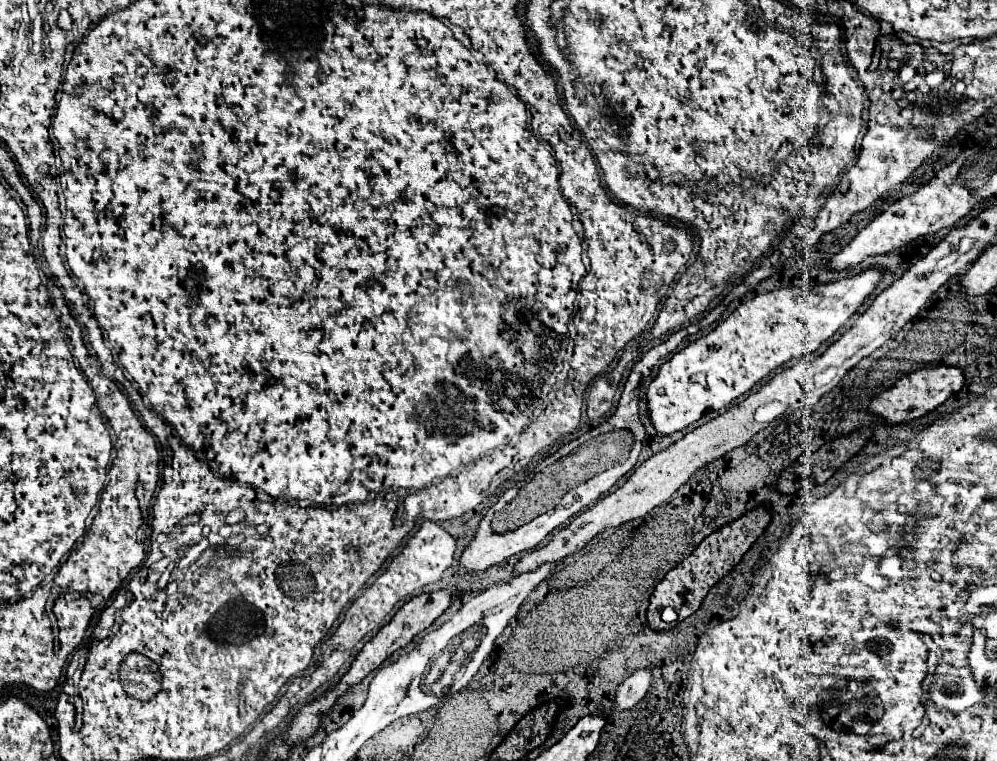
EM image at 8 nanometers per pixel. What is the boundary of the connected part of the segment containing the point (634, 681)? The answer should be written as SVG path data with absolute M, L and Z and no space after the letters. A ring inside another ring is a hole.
M640 669L640 671L634 671L616 691L616 697L614 697L614 709L616 711L626 711L626 709L632 709L638 701L644 699L648 687L650 687L650 671L648 669Z

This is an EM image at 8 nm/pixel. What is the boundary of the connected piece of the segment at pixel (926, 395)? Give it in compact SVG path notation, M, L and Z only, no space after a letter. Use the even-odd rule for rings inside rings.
M936 367L936 369L920 369L910 375L904 375L900 381L896 381L890 389L876 395L868 409L878 415L886 425L898 425L908 423L918 417L924 417L926 413L934 411L938 405L942 405L950 395L958 393L964 385L964 375L958 367Z

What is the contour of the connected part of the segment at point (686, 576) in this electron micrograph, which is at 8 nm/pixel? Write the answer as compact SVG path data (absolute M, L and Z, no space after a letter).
M758 507L752 509L750 513L746 513L744 517L724 525L722 529L714 531L712 535L708 535L696 549L694 553L684 559L678 567L674 567L672 571L666 573L666 577L658 583L658 587L654 589L652 597L650 597L650 605L646 611L646 619L652 631L660 631L660 611L658 607L674 607L678 613L678 621L690 617L694 611L700 609L704 597L708 595L708 589L714 587L724 575L728 575L744 557L744 553L752 547L752 543L762 535L762 531L766 529L766 525L770 523L770 513L766 507Z

